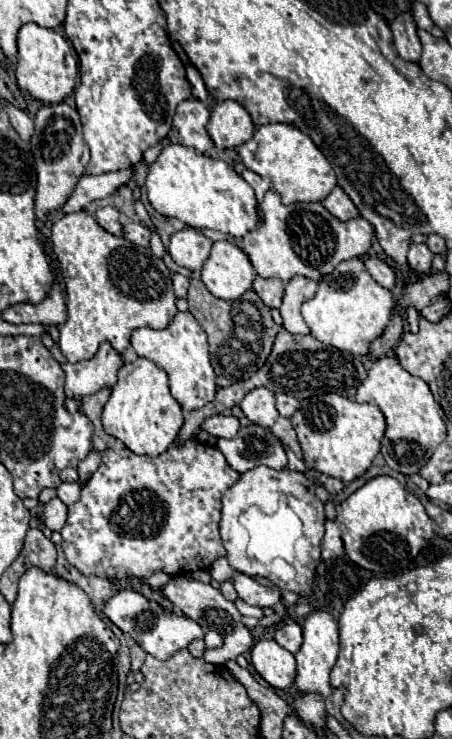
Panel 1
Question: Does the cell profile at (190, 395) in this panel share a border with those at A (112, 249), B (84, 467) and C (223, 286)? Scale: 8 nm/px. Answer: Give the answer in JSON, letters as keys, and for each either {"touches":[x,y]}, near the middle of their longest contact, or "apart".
{"A":{"touches":[149,327]},"B":"apart","C":"apart"}

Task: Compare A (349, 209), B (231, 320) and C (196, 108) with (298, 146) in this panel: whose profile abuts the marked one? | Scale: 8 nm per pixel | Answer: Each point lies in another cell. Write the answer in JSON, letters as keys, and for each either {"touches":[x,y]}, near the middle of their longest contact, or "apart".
{"A":{"touches":[329,193]},"B":"apart","C":"apart"}

